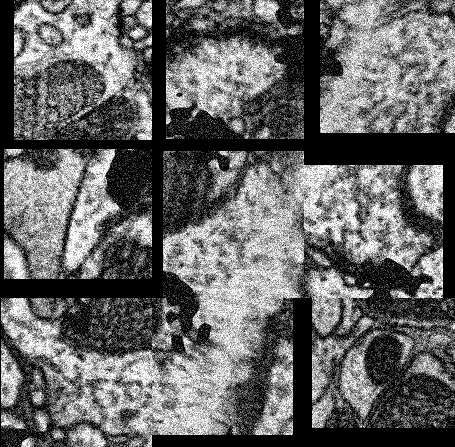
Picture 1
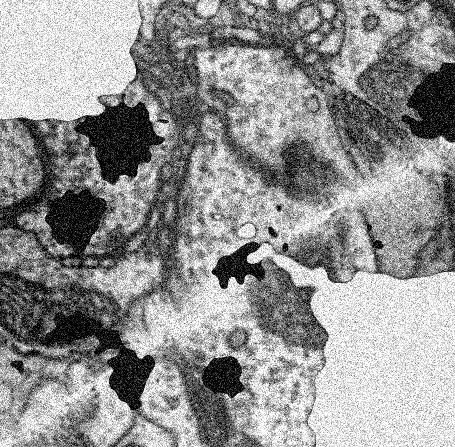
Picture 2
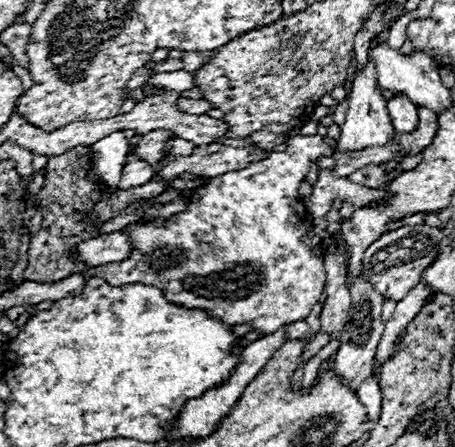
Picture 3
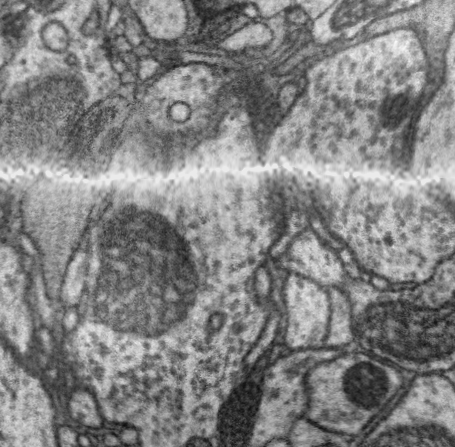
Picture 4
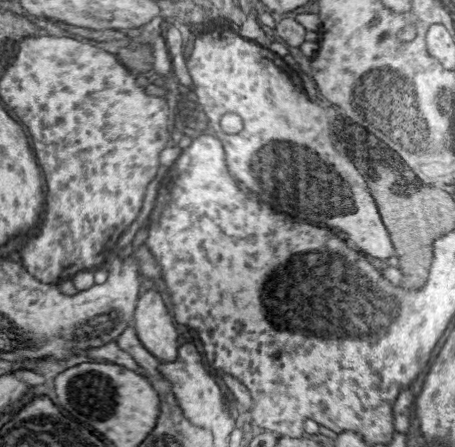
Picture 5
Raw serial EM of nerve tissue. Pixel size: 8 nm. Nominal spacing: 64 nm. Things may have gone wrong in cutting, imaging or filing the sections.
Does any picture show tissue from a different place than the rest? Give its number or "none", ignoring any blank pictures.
3

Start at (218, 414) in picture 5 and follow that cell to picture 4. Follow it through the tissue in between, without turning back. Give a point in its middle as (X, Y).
(282, 401)

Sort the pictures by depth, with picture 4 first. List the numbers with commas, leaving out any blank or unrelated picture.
4, 2, 1, 5

